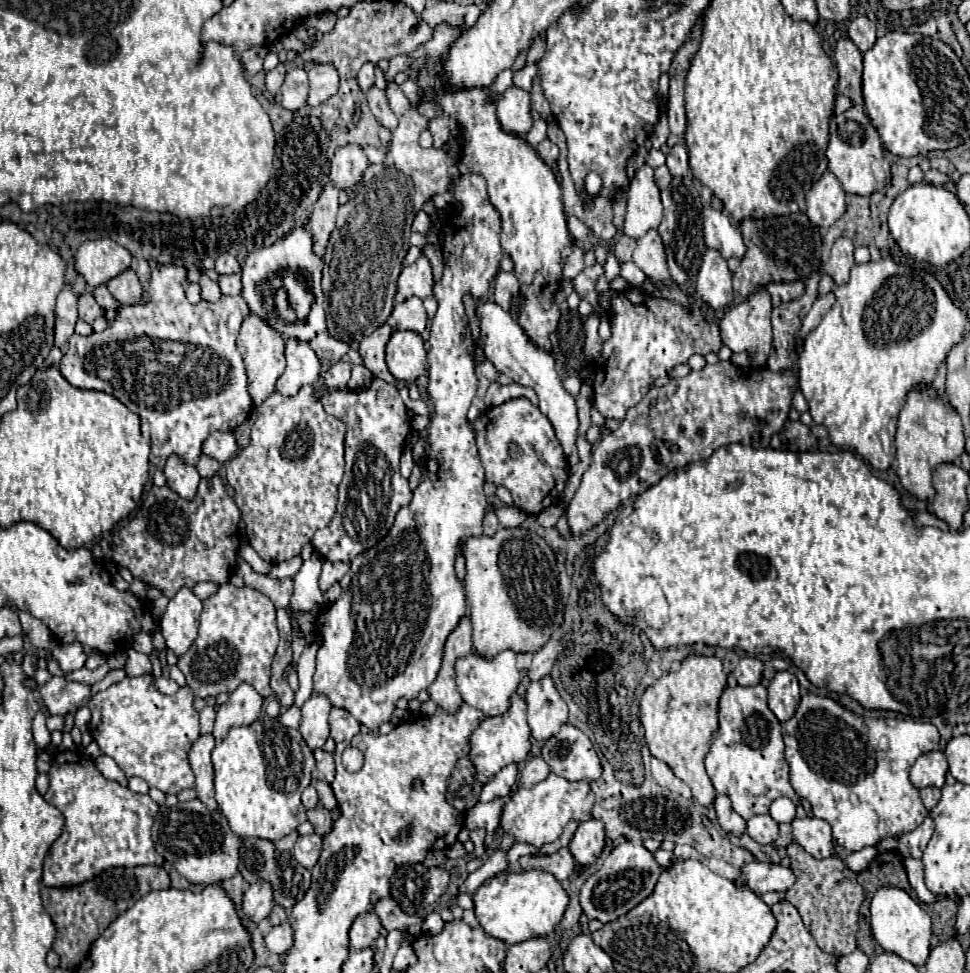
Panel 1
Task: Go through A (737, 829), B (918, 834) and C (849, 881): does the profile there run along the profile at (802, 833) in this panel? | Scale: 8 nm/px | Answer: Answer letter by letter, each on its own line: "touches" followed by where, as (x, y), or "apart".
A: apart
B: apart
C: touches (809, 853)

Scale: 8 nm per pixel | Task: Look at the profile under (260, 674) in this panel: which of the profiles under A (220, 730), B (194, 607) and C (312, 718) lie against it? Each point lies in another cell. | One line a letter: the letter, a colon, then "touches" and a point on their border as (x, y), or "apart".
A: touches (253, 688)
B: touches (196, 632)
C: apart

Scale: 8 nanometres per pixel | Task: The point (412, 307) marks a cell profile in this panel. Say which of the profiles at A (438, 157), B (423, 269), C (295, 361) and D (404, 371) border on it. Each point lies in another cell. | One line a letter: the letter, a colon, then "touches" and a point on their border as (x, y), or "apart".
A: touches (391, 313)
B: touches (409, 297)
C: apart
D: touches (407, 330)

